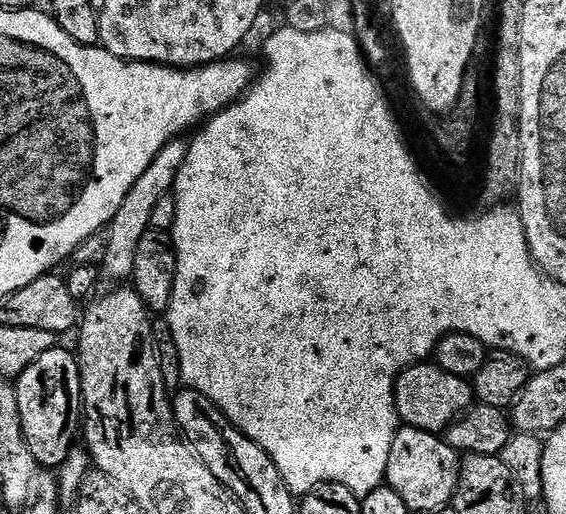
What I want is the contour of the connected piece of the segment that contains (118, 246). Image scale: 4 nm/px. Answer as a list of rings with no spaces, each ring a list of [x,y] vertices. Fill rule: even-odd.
[[[185,141],[169,142],[167,146],[160,148],[156,160],[152,160],[152,164],[148,164],[144,176],[140,176],[140,180],[136,180],[136,184],[132,184],[132,192],[128,192],[128,196],[124,196],[124,204],[120,204],[116,216],[105,231],[108,249],[105,250],[105,257],[100,265],[101,273],[105,277],[107,274],[114,284],[121,283],[118,282],[121,278],[129,279],[133,275],[136,264],[136,247],[140,244],[140,239],[144,237],[144,232],[151,230],[152,211],[156,208],[157,202],[164,200],[164,196],[173,191],[178,170],[184,164],[184,156],[188,156],[188,145]]]

